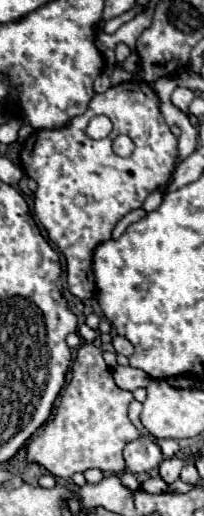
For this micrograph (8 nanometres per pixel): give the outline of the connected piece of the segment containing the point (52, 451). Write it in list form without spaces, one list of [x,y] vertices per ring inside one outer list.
[[[81,344],[71,366],[71,382],[61,390],[53,416],[27,444],[27,462],[47,468],[57,478],[71,478],[75,472],[99,468],[103,472],[125,470],[123,448],[139,436],[127,418],[127,406],[133,394],[117,388],[113,372],[105,364],[103,354],[93,344]]]

